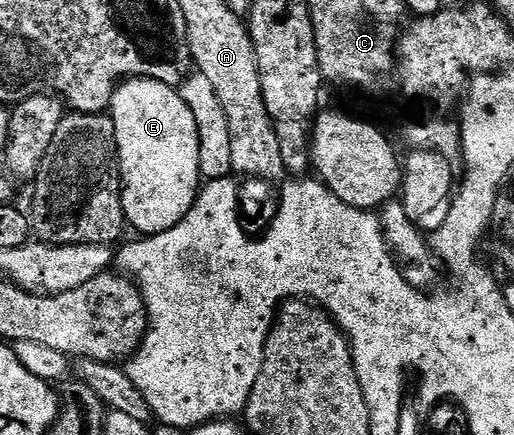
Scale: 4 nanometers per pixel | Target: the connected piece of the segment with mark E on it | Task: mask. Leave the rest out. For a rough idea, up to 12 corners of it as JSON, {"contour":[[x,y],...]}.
{"contour":[[118,84],[121,201],[142,237],[203,187],[195,117],[174,85]]}

